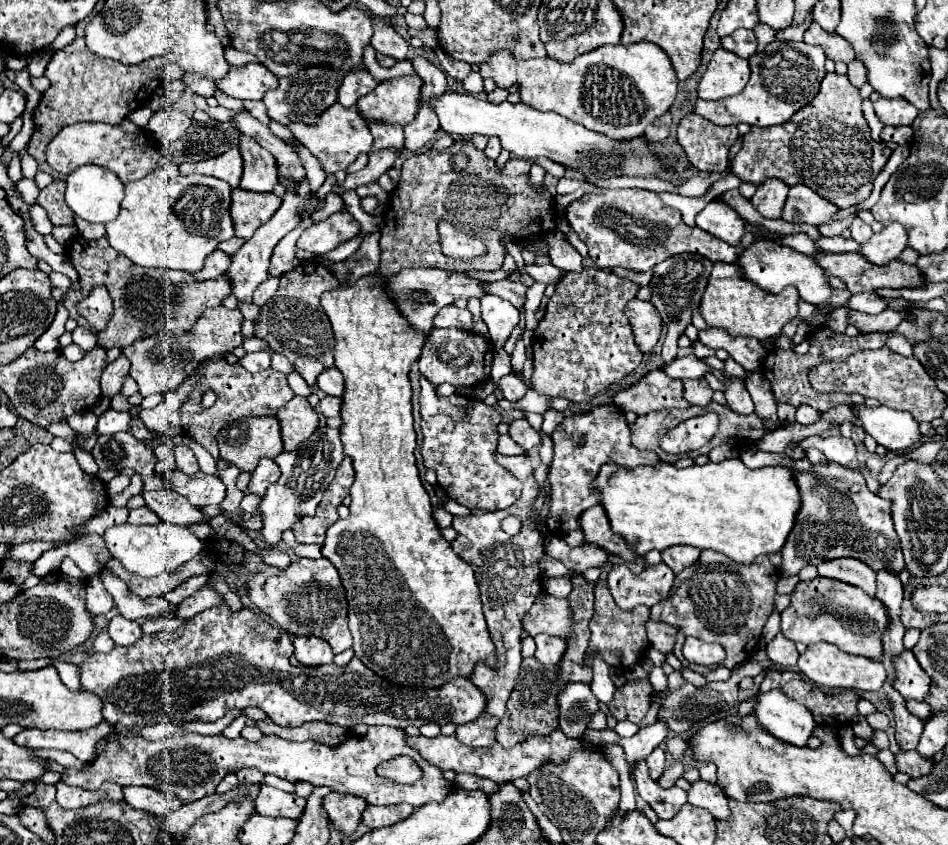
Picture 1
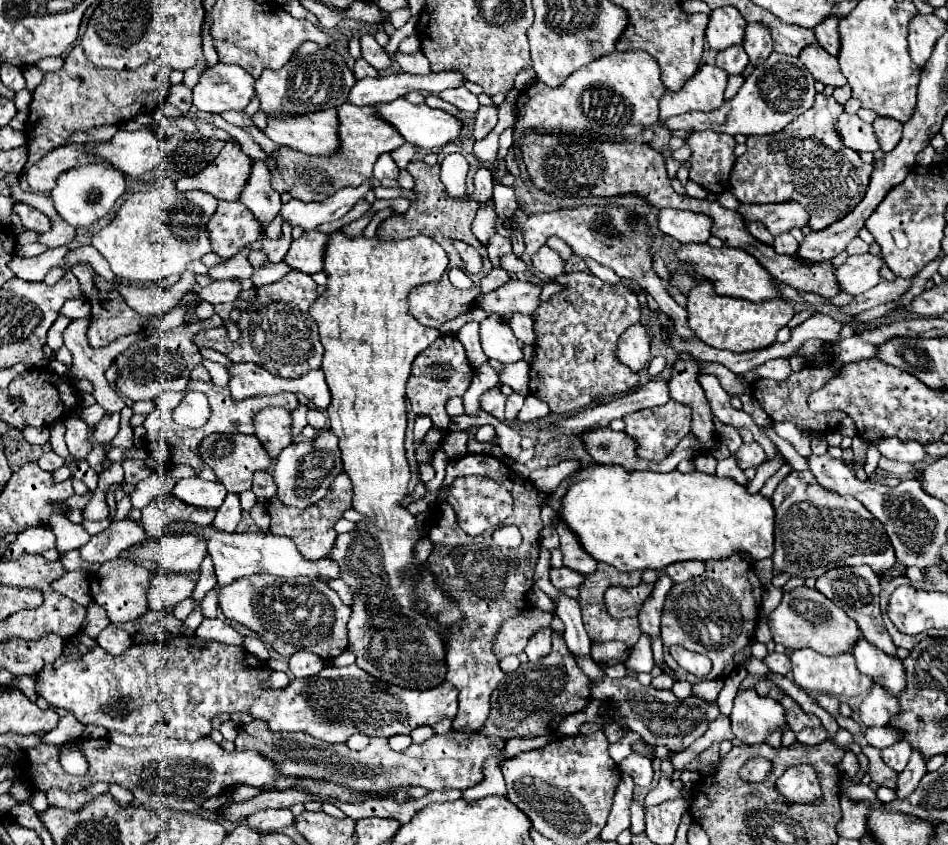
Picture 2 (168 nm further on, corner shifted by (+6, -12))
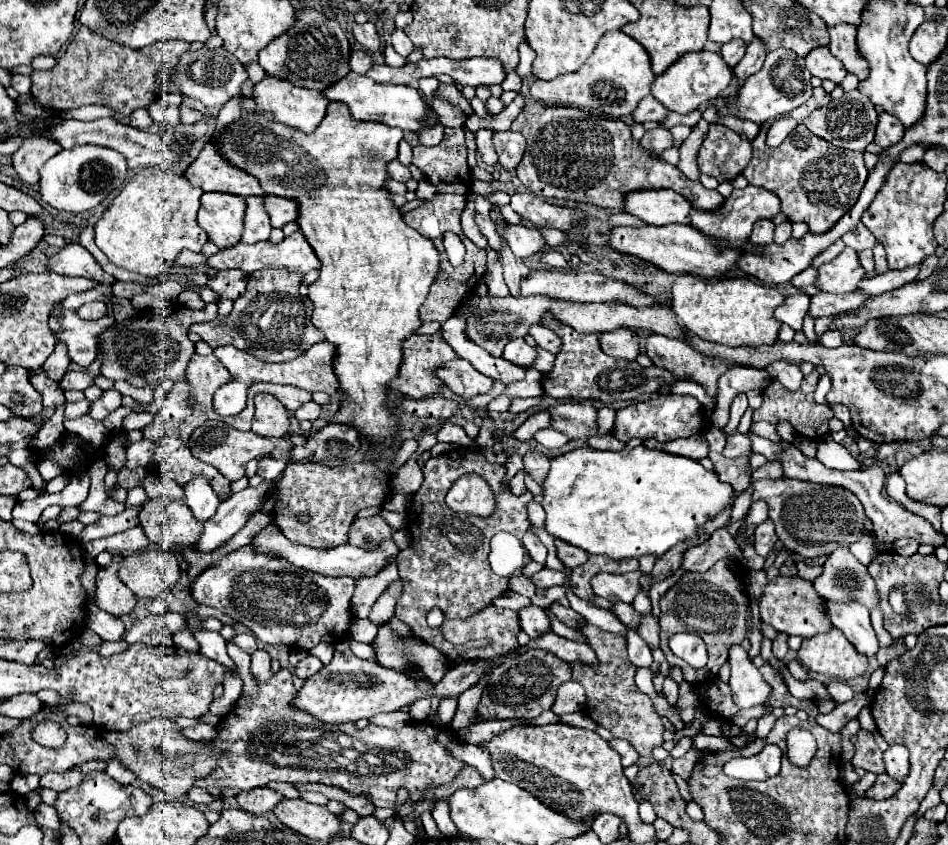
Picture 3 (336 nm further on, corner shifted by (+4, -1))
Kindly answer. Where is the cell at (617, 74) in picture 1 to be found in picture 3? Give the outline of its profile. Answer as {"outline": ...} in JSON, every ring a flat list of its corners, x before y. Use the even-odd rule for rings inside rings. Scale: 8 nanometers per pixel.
{"outline":[[609,31,599,39,591,57,577,71,559,75,551,81,535,79,529,87,529,97,543,105,567,105,593,111,607,119,619,119,631,115,639,101,651,93,653,79,655,73,651,71,649,53,623,31]]}

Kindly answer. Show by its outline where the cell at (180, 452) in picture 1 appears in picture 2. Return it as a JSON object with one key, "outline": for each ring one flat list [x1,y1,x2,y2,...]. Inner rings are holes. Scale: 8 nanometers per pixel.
{"outline":[[181,478,171,490,171,494,189,506,215,510,223,504,227,490,221,482,205,482,201,478]]}

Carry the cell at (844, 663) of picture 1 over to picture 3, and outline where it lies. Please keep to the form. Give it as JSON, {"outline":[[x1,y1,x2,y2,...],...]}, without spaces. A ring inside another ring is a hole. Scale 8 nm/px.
{"outline":[[831,629,825,635,803,639,797,659,809,671,825,675,835,681,851,681,863,677,867,671,867,657,859,655,839,629]]}

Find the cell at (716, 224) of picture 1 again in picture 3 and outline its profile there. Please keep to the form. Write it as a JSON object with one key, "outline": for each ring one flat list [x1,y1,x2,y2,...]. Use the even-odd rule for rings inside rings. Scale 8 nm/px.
{"outline":[[671,189,635,191,625,195,625,211,643,219,647,225,691,225,691,203]]}

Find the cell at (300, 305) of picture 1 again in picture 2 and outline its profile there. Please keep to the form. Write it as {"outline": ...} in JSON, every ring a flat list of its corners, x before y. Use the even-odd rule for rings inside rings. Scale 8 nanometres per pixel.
{"outline":[[289,272,285,274,281,280,261,286,255,292,255,298,251,300,251,306,247,310,241,310,241,318,235,322,235,326,241,330,241,338,239,340,231,340,227,334,227,326,225,322,217,328,211,330,201,330,193,336,193,342,201,348,213,348,225,356,229,356,231,362,253,362,263,366,265,370,269,370,275,376,281,378,297,378,303,376,305,372,319,368,321,366,321,356,323,356,323,346,319,342,319,332,317,332,317,324,315,320,309,316,309,306,311,302,317,298,317,284,313,282,313,278,309,274,303,272]]}

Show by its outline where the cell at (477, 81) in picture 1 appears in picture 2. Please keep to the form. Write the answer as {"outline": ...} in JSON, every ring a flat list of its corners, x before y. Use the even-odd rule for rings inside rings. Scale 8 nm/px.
{"outline":[[453,88,453,90,445,90,443,94,439,94,441,100,457,106,461,112,465,114,475,114,479,110,479,102,477,102,477,96,471,94,467,88]]}

